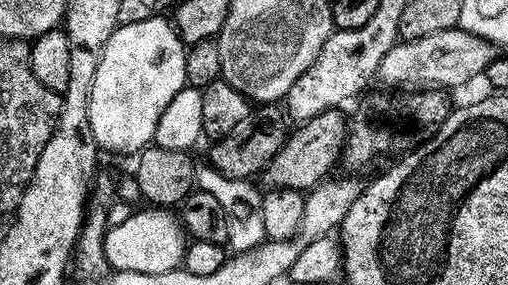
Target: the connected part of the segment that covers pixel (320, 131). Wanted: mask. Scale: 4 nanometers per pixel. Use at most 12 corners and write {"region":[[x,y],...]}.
{"region":[[341,110],[303,122],[265,164],[270,189],[309,192],[339,166]]}

